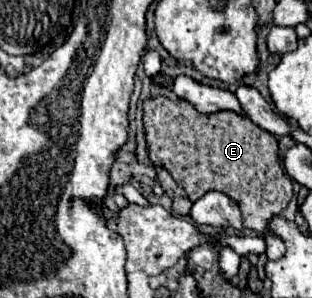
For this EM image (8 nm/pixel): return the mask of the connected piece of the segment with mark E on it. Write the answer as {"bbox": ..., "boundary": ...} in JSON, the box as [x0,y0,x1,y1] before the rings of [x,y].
{"bbox":[143,98,293,260],"boundary":[[[151,98],[143,104],[143,124],[149,158],[155,168],[163,164],[193,202],[211,190],[219,190],[237,200],[245,228],[263,236],[267,258],[277,260],[283,256],[283,240],[269,236],[267,220],[289,204],[293,186],[281,168],[279,144],[273,134],[235,112],[199,114],[189,102],[173,102],[167,98]]]}

